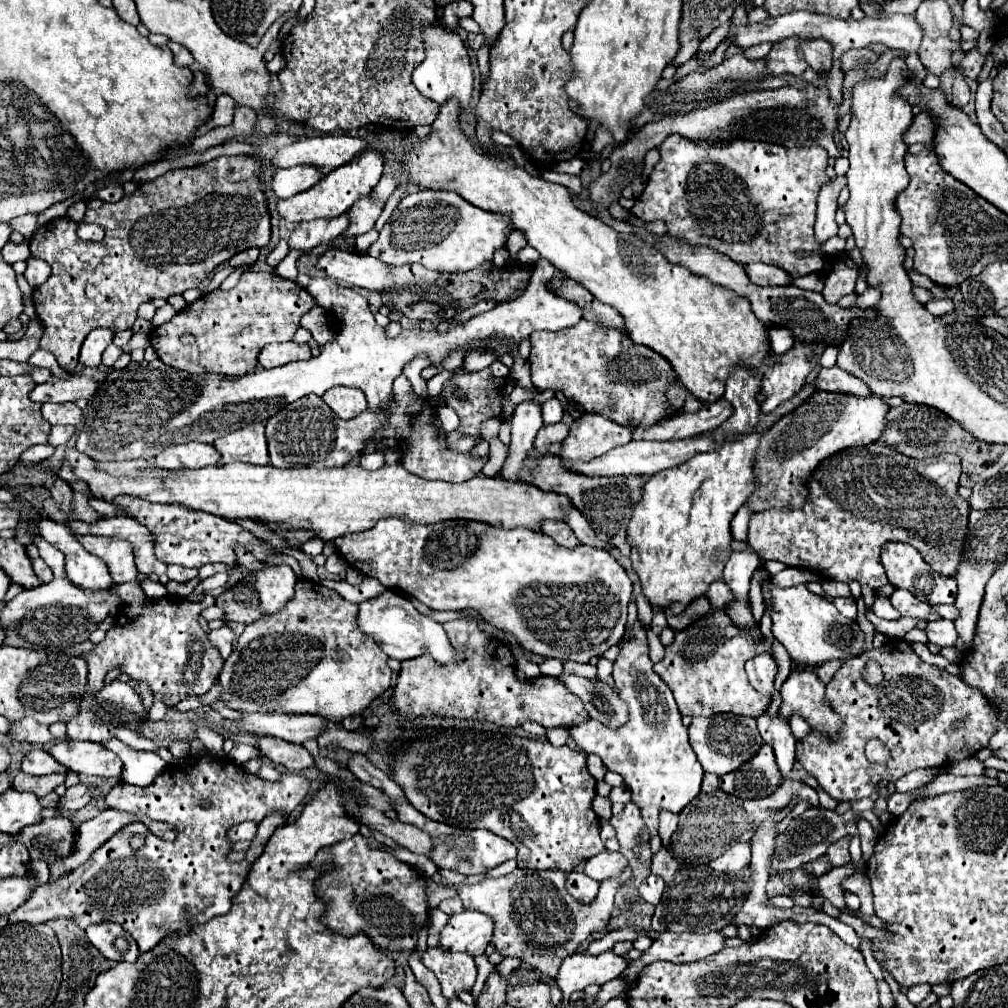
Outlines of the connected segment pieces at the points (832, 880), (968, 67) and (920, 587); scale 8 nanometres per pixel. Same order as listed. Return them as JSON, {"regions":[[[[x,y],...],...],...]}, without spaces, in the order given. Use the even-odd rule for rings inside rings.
{"regions":[[[[852,863],[844,865],[842,869],[832,869],[828,873],[820,877],[818,881],[818,889],[820,889],[820,895],[830,899],[834,907],[838,907],[840,911],[846,909],[846,901],[844,901],[844,887],[842,883],[844,880],[854,874],[852,869]]],[[[972,49],[966,53],[966,61],[962,61],[962,71],[966,71],[966,75],[970,79],[978,79],[984,61],[986,61],[986,57],[978,49]]],[[[902,543],[886,545],[886,549],[882,549],[882,565],[886,569],[888,583],[892,587],[908,589],[920,601],[928,601],[930,605],[942,605],[942,603],[956,601],[956,581],[952,577],[938,575],[930,565],[926,565],[922,555],[910,545],[902,545]]]]}

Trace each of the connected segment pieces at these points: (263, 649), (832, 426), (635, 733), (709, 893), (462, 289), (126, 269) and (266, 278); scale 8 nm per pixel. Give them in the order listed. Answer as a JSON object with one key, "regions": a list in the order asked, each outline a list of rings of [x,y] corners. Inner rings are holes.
{"regions":[[[[298,579],[296,595],[278,613],[262,615],[258,621],[246,625],[238,637],[238,645],[224,661],[218,683],[222,685],[222,699],[236,711],[266,711],[266,713],[312,713],[330,721],[342,721],[344,717],[360,715],[376,697],[390,687],[392,671],[388,667],[388,655],[378,643],[364,635],[356,623],[358,605],[342,599],[336,591],[314,583],[310,579]]],[[[814,391],[802,401],[802,405],[762,435],[756,453],[756,491],[748,499],[752,511],[802,505],[806,499],[806,487],[802,487],[806,473],[810,473],[818,461],[834,455],[836,451],[876,441],[882,435],[882,429],[888,427],[888,409],[890,407],[878,395],[854,397],[846,393]]],[[[638,621],[634,623],[632,639],[622,641],[620,647],[622,653],[614,661],[612,677],[620,699],[628,705],[630,719],[618,729],[610,729],[600,721],[590,719],[572,727],[570,735],[584,753],[598,755],[610,771],[624,777],[624,785],[632,791],[632,803],[638,805],[650,835],[656,835],[658,813],[662,809],[680,813],[700,793],[704,769],[688,745],[688,729],[682,725],[672,691],[656,673],[652,673],[646,633]]],[[[662,847],[658,853],[652,855],[650,863],[652,873],[660,875],[666,881],[664,895],[660,903],[656,905],[652,925],[650,929],[664,933],[664,931],[674,931],[674,933],[708,933],[708,931],[718,931],[726,925],[732,923],[736,913],[744,905],[744,887],[738,879],[730,879],[728,875],[714,873],[708,865],[682,865],[674,861],[674,857]]],[[[482,263],[466,273],[436,273],[422,265],[404,265],[394,267],[394,279],[398,281],[398,285],[402,285],[402,293],[390,293],[390,301],[406,317],[418,321],[426,319],[438,325],[442,321],[450,321],[454,315],[476,305],[478,301],[492,299],[496,303],[502,303],[510,299],[514,291],[518,291],[522,283],[530,279],[530,275],[532,269],[514,263],[506,263],[502,269],[498,269],[494,263]]],[[[218,157],[198,167],[174,169],[154,181],[138,183],[136,191],[132,195],[124,195],[118,203],[90,199],[86,203],[88,209],[84,223],[98,223],[104,227],[106,235],[98,243],[78,239],[78,223],[68,217],[54,219],[44,227],[38,227],[28,241],[30,253],[52,267],[52,277],[32,293],[36,317],[44,327],[40,349],[50,351],[58,359],[60,367],[72,373],[78,365],[78,351],[92,329],[130,329],[136,321],[136,311],[144,301],[158,297],[168,299],[170,295],[198,287],[202,279],[240,249],[266,247],[270,241],[270,215],[264,193],[258,185],[258,171],[260,163],[254,157]]],[[[246,271],[240,275],[234,289],[230,291],[214,289],[206,293],[202,299],[188,305],[184,311],[176,313],[168,323],[156,327],[150,339],[152,339],[152,347],[156,355],[170,367],[176,367],[194,375],[206,373],[206,371],[214,371],[220,375],[246,375],[248,371],[254,371],[258,363],[258,353],[262,351],[264,345],[276,343],[276,341],[290,341],[294,337],[296,329],[300,327],[300,317],[308,313],[314,307],[314,303],[316,301],[310,297],[310,293],[306,293],[306,289],[298,285],[296,281],[286,281],[272,273]],[[184,333],[194,337],[192,345],[182,343],[180,337]]]]}

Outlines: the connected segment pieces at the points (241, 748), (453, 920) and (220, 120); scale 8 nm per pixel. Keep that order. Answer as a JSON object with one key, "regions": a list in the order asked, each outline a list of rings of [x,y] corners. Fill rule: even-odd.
{"regions":[[[[234,743],[232,751],[228,753],[228,757],[236,763],[236,765],[244,765],[248,759],[254,759],[254,757],[260,757],[260,751],[252,745],[246,745],[246,743]]],[[[480,911],[452,915],[440,933],[440,945],[450,951],[482,955],[494,935],[494,919]]],[[[220,95],[220,97],[216,99],[212,119],[210,119],[206,125],[202,125],[202,127],[194,133],[194,137],[200,137],[200,135],[208,133],[208,131],[214,129],[214,127],[230,125],[232,123],[232,117],[234,117],[234,109],[236,109],[234,99],[232,99],[232,97],[226,97],[226,95]]]]}

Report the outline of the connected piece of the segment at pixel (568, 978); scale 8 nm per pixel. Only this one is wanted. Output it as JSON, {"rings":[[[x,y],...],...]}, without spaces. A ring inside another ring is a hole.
{"rings":[[[606,951],[596,957],[586,953],[574,953],[562,961],[554,983],[560,987],[564,999],[568,999],[574,991],[582,991],[592,983],[604,985],[620,977],[626,965],[628,961],[624,957],[618,957],[614,951]]]}

